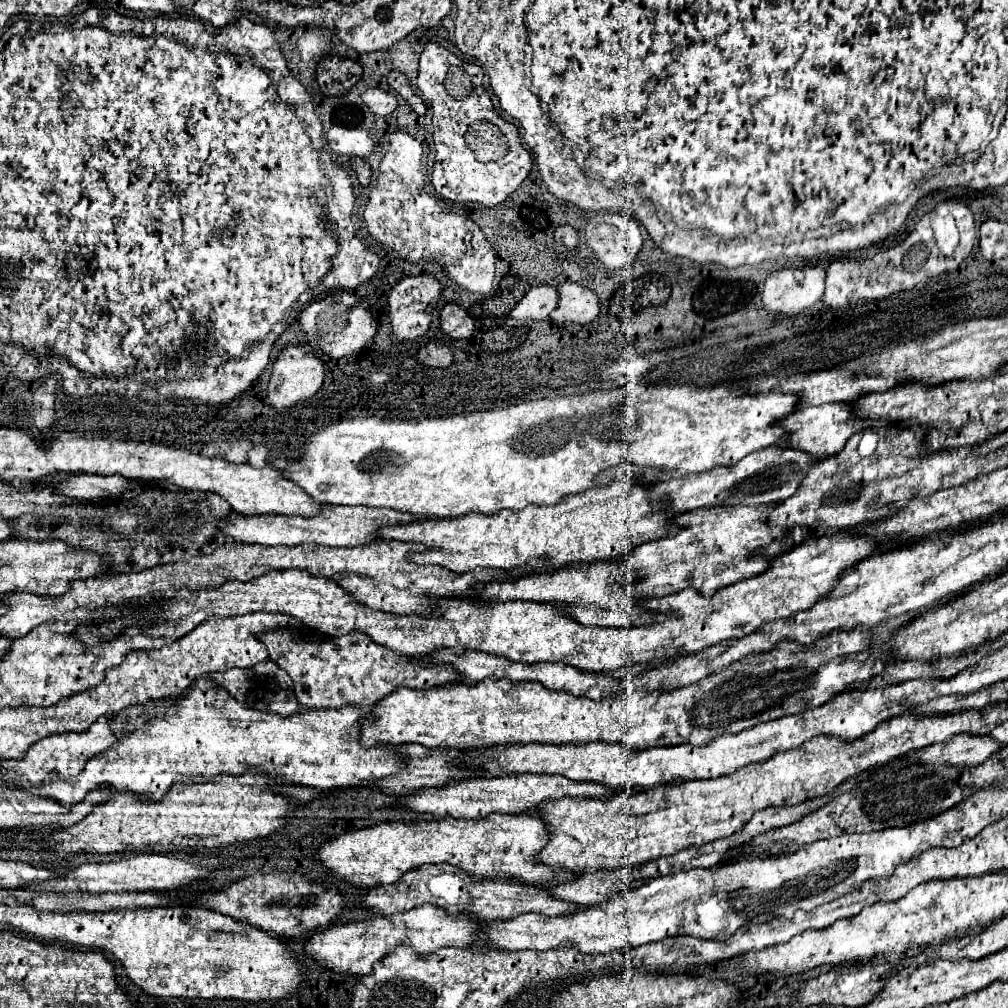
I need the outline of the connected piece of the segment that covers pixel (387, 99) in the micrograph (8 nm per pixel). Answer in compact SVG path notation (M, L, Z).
M370 88L362 94L362 100L364 104L376 114L376 116L388 116L396 110L398 106L398 100L396 100L396 94L392 92L386 92L382 88Z

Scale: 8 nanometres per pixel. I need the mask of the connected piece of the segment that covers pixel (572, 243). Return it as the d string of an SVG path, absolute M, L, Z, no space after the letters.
M568 224L558 226L556 232L554 232L554 238L556 238L556 242L560 242L560 244L564 244L568 248L576 248L578 246L578 232Z

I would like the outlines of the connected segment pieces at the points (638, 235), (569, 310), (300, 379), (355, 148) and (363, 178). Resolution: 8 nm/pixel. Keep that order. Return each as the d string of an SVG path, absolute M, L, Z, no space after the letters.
M594 214L586 224L586 244L608 270L630 264L642 248L642 232L632 216Z
M560 284L560 304L550 314L552 322L576 322L588 324L600 312L600 298L594 290L582 284Z
M286 346L272 364L272 376L268 382L268 404L276 410L290 408L300 400L308 400L324 382L324 362L312 354L306 346Z
M332 126L326 134L328 146L338 154L348 156L370 156L374 148L374 140L370 134L362 128L344 128L344 126Z
M352 158L350 160L350 168L356 172L358 182L362 186L368 186L368 182L370 182L370 164L364 158Z

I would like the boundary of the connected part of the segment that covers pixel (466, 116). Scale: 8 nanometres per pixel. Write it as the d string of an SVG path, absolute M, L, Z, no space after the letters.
M426 44L420 56L418 90L432 110L436 144L432 184L448 200L480 202L490 208L502 204L528 178L532 156L522 146L518 128L496 112L482 78L480 66L456 58L440 44Z

